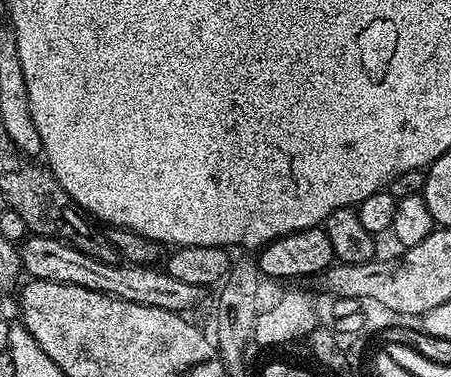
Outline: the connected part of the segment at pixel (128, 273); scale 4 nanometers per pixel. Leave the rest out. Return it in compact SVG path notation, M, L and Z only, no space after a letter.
M34 234L20 243L21 269L30 279L38 278L59 284L75 284L79 288L91 288L91 292L103 292L112 298L127 300L131 304L147 304L147 308L163 308L167 312L189 312L192 306L201 302L202 287L195 284L183 284L175 276L166 274L157 266L130 266L120 261L104 262L79 252L79 248L59 238Z

